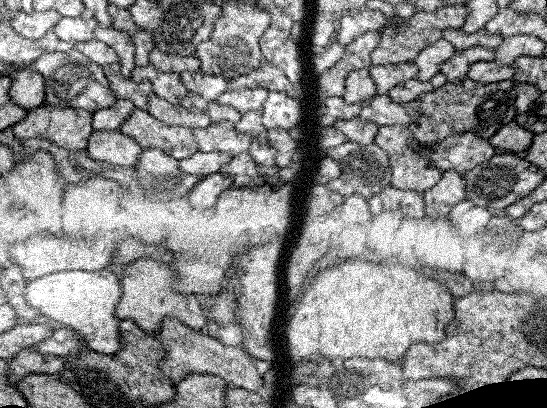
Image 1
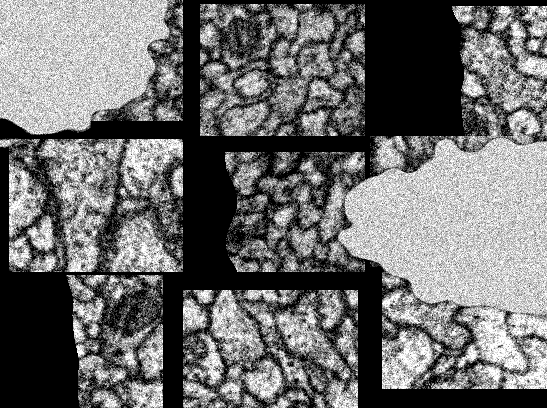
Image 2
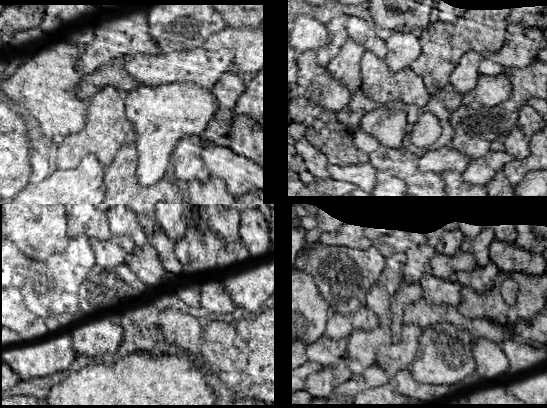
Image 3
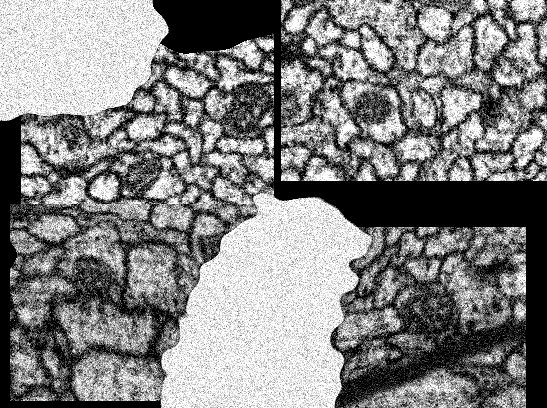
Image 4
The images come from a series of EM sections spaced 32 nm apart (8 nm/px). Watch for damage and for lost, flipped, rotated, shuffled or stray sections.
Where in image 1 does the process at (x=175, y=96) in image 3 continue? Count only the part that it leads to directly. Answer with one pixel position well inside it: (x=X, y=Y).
(x=81, y=301)

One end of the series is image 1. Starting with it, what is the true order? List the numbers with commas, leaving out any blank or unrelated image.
1, 4, 3, 2

